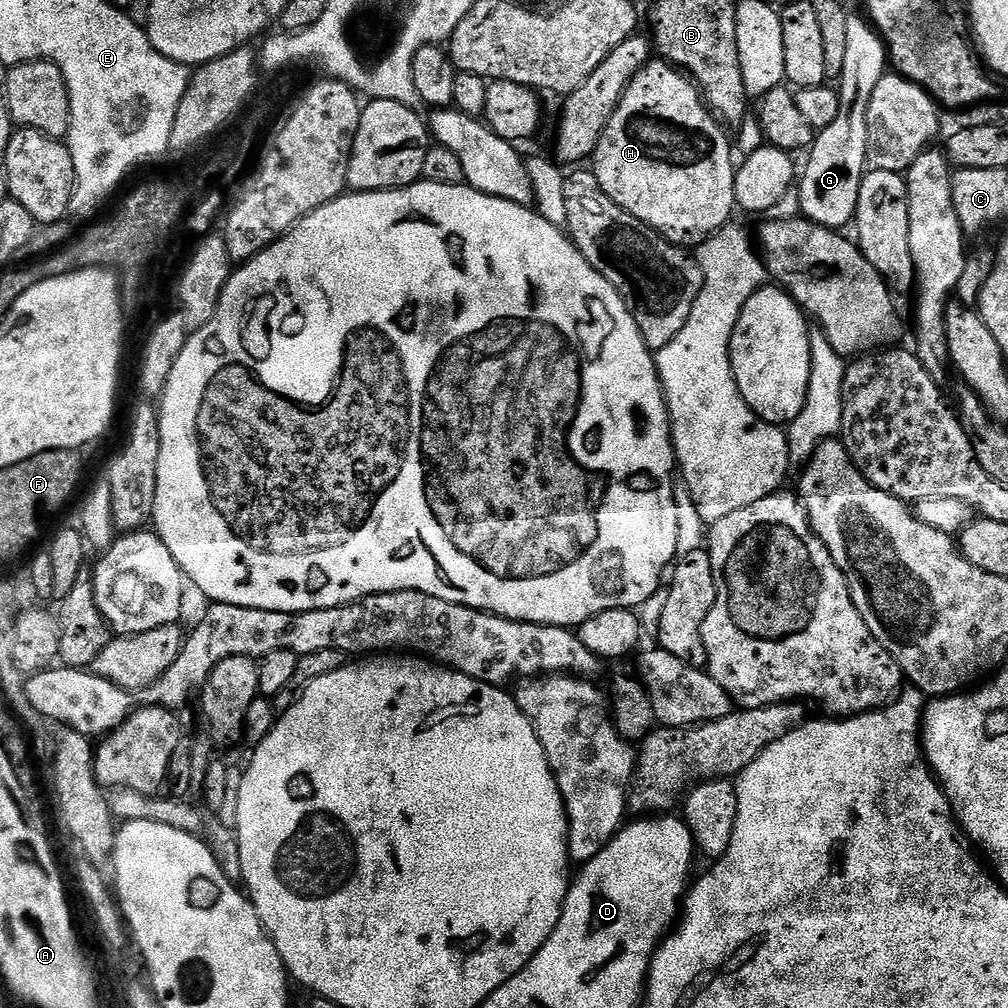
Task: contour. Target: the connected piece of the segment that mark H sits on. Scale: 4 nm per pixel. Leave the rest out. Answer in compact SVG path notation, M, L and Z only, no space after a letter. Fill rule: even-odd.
M652 58L649 59L642 70L638 70L638 74L634 74L634 78L626 86L610 122L602 134L599 149L593 152L590 157L590 170L598 178L598 186L602 186L604 193L618 206L622 206L622 210L626 210L634 218L638 218L643 224L650 226L661 236L665 236L670 243L676 244L680 248L692 250L708 240L712 233L729 223L733 219L732 212L737 211L736 195L734 194L736 168L734 167L734 160L732 164L732 144L728 141L727 135L729 136L729 133L724 125L712 115L711 108L705 104L704 97L695 83L679 68L669 64L667 60Z

